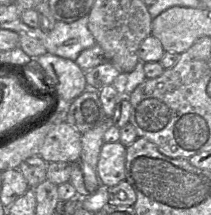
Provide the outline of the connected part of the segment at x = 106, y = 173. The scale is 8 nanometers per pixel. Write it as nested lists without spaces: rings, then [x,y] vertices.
[[[119,141],[102,145],[97,163],[97,176],[102,186],[112,187],[125,180],[126,147]]]

